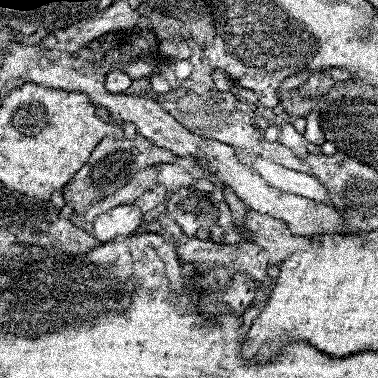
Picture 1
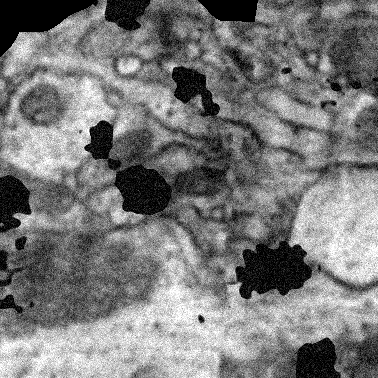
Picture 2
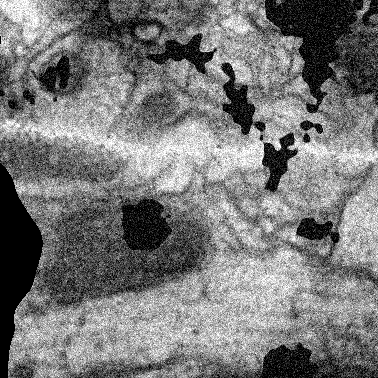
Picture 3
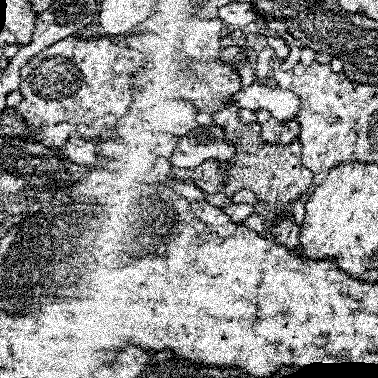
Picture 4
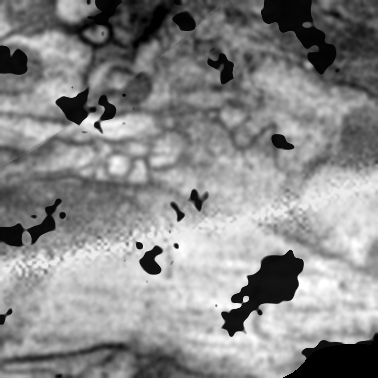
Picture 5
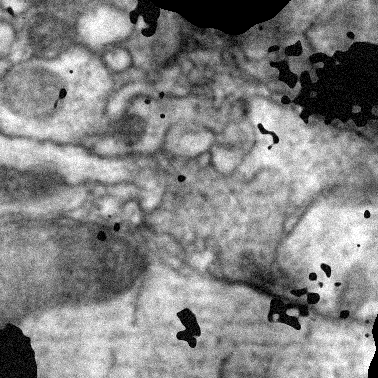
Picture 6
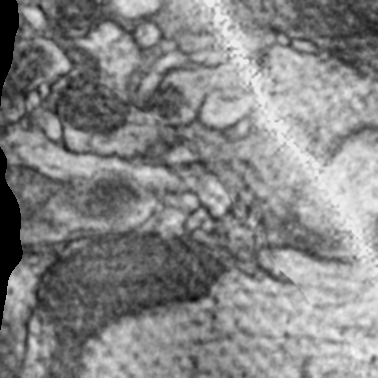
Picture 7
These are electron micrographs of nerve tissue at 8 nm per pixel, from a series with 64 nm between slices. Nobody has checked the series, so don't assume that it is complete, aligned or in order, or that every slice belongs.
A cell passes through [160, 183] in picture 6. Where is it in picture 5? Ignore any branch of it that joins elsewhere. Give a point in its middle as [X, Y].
[166, 149]

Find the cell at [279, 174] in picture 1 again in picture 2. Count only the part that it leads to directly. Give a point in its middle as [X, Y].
[289, 108]

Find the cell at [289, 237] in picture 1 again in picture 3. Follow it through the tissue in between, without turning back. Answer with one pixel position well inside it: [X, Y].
[315, 184]

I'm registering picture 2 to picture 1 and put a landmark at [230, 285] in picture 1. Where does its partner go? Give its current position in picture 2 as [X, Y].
[248, 221]

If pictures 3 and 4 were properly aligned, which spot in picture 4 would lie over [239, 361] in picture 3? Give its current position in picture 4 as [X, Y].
[199, 347]

